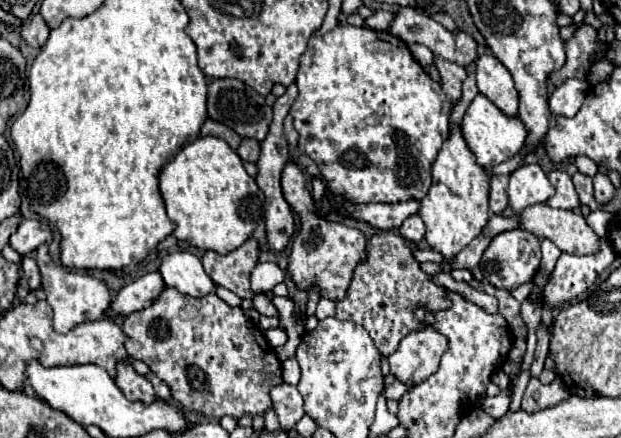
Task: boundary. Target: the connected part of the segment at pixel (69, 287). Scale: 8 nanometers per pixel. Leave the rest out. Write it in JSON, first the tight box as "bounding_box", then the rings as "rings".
{"bounding_box":[37,244,111,334],"rings":[[[41,244],[37,250],[37,266],[41,270],[41,286],[47,294],[47,302],[49,306],[53,308],[53,328],[55,332],[59,334],[67,334],[71,328],[83,324],[83,322],[91,322],[91,320],[101,320],[111,304],[111,292],[109,288],[97,280],[97,278],[91,278],[89,274],[79,274],[79,272],[73,272],[65,266],[59,266],[55,264],[51,258],[49,258],[49,252],[47,252],[47,244]]]}

